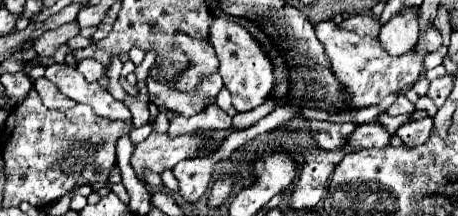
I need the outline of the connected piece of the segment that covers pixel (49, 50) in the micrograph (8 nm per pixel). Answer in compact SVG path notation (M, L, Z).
M78 21L66 23L66 25L62 25L62 27L54 29L54 31L46 31L46 33L42 33L42 35L34 41L34 51L36 51L38 55L54 55L60 45L64 45L66 41L70 41L72 37L76 37L79 31Z

